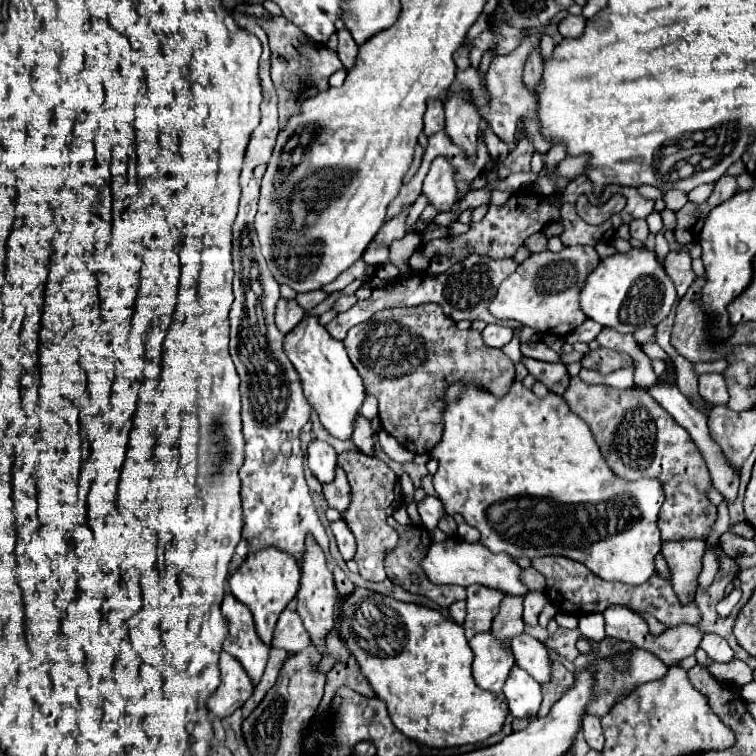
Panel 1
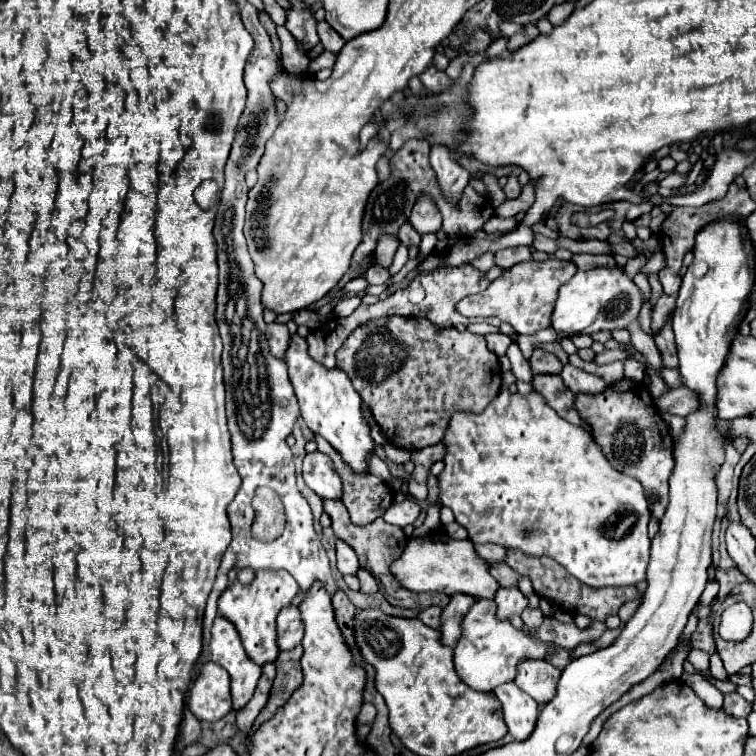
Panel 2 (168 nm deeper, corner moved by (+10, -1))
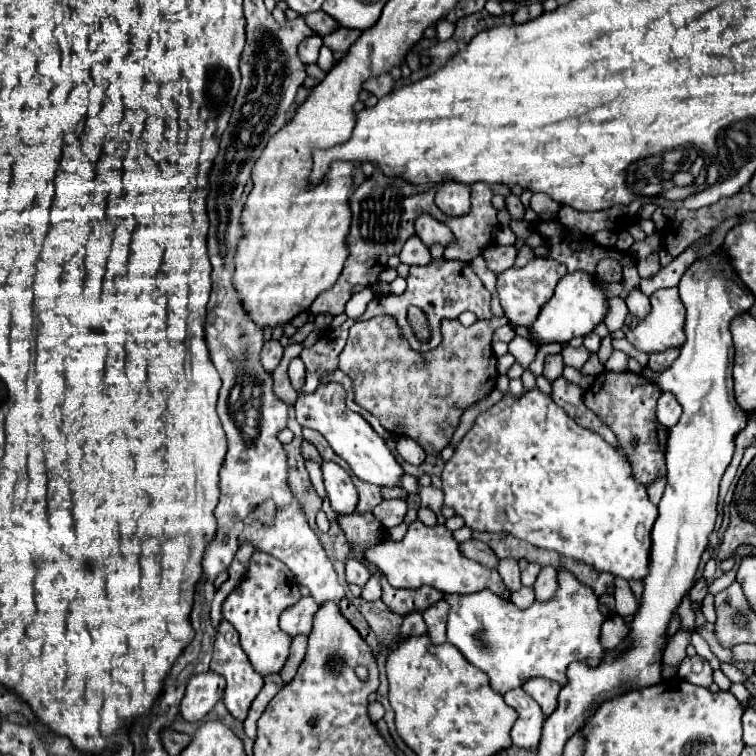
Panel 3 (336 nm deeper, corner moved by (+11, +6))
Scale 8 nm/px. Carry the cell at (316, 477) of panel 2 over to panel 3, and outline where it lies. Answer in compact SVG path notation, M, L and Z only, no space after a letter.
M324 460L320 464L320 470L322 470L322 478L324 478L326 496L334 508L334 512L352 514L356 508L356 502L358 502L358 494L350 480L350 474L330 460Z

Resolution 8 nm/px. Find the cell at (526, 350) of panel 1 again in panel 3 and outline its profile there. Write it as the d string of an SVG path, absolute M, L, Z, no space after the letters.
M548 354L546 360L544 360L544 378L548 380L556 380L564 370L564 362L562 362L562 356L560 354Z

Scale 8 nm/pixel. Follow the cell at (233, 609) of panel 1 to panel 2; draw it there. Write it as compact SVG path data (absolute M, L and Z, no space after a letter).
M225 617L215 619L211 635L211 661L227 669L231 677L233 711L239 711L253 697L261 667L247 657L235 625L225 621Z

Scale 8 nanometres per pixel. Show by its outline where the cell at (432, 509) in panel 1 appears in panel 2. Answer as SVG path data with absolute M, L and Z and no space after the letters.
M405 499L403 503L393 503L385 513L383 519L391 525L397 527L407 527L411 525L419 515L419 505L413 499Z

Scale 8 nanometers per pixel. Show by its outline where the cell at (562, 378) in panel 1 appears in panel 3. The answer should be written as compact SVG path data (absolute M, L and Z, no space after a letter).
M562 376L552 382L552 394L550 394L552 400L554 400L560 408L564 408L566 414L578 422L578 426L588 428L588 430L600 434L608 444L612 444L612 446L618 448L616 436L612 434L612 430L610 430L604 422L600 422L600 418L598 418L592 410L588 410L588 408L584 406L582 394L584 394L584 390L582 390L578 384L572 384L572 382L564 380Z

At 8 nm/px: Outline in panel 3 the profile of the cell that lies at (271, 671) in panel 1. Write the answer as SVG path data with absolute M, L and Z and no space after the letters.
M268 674L266 678L264 678L264 686L262 686L262 690L260 690L260 694L256 696L256 700L252 702L252 706L250 706L250 710L248 710L248 716L246 716L246 720L244 720L244 730L246 730L246 736L248 738L256 738L256 722L258 722L258 718L262 716L262 712L264 712L264 708L268 706L268 702L280 692L280 688L282 688L284 684L282 684L282 680L280 680L280 674Z

